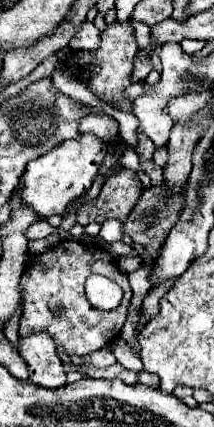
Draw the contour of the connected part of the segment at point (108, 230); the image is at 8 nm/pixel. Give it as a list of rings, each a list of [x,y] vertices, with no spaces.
[[[106,220],[106,222],[102,224],[100,238],[106,240],[108,244],[110,244],[110,242],[116,242],[116,240],[122,240],[122,236],[124,236],[122,226],[124,226],[124,224],[118,222],[118,220]]]

